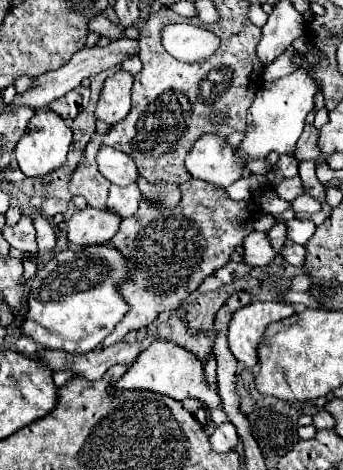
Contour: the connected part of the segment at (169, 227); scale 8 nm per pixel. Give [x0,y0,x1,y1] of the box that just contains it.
[103,178,259,346]

